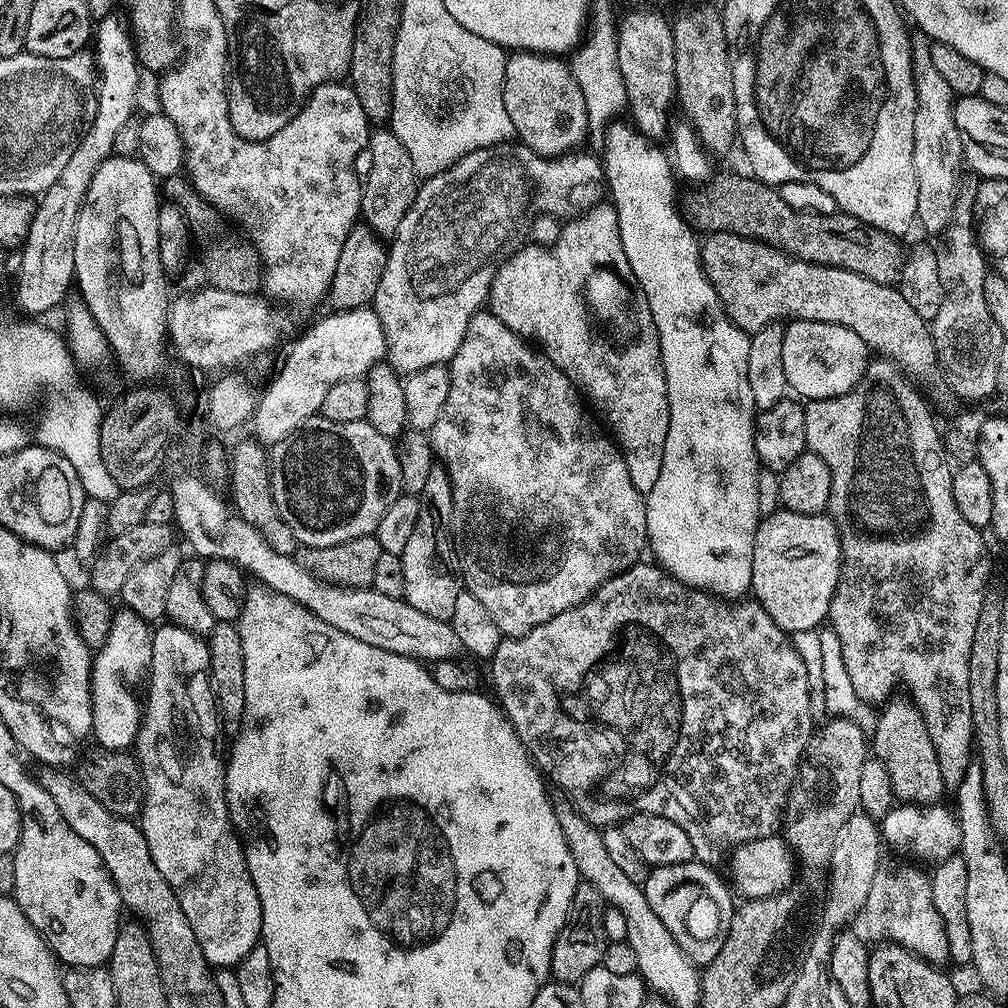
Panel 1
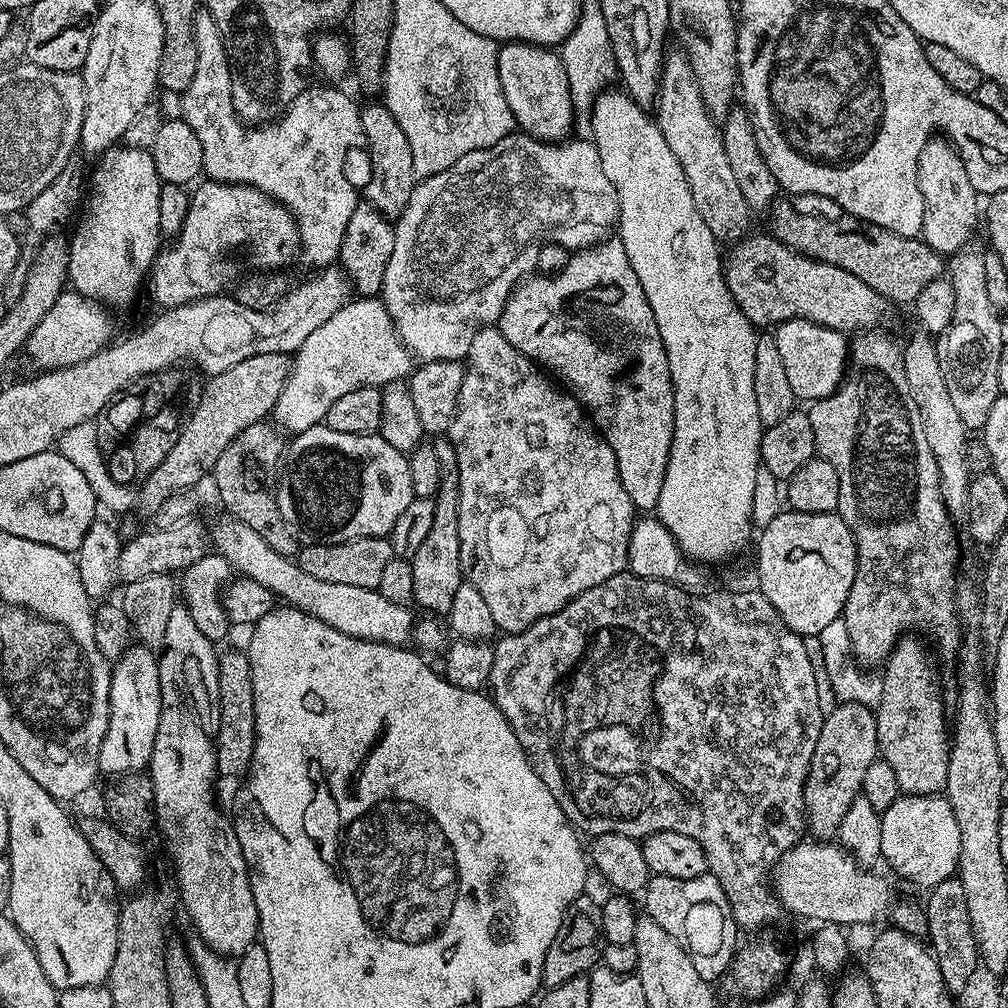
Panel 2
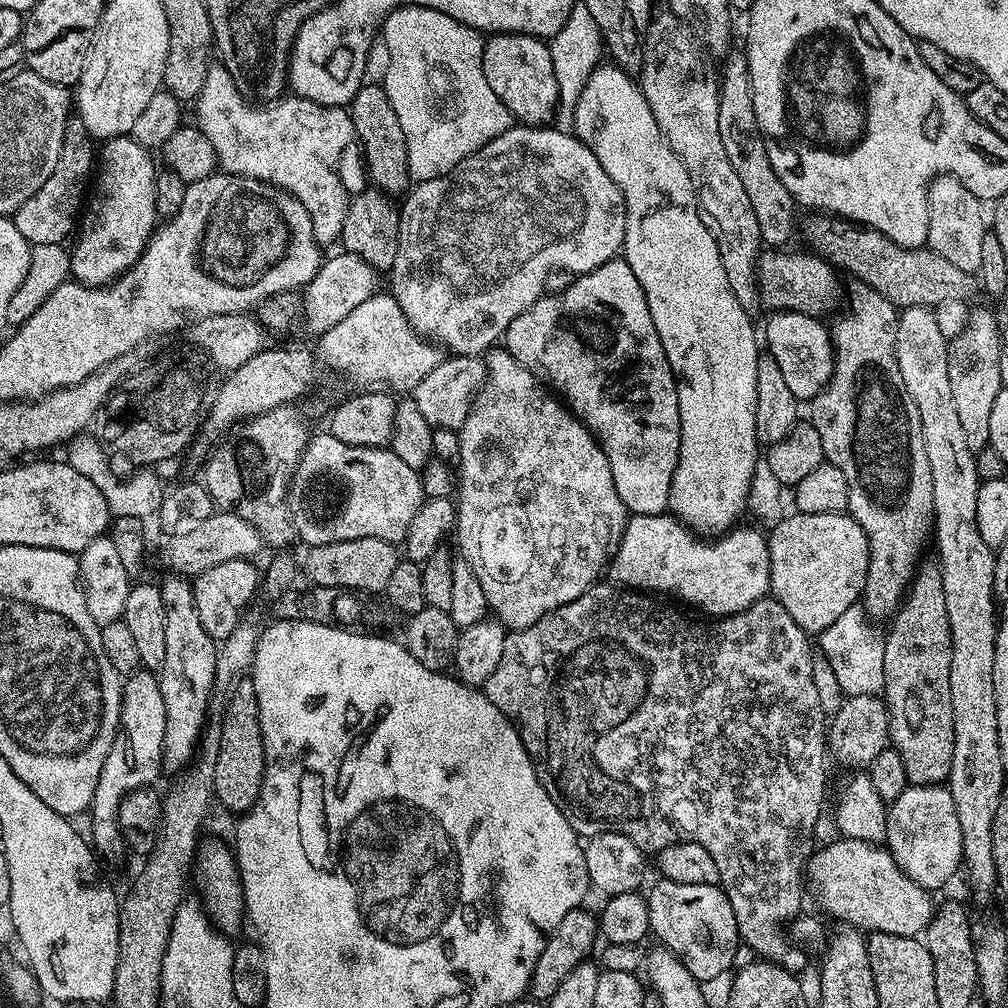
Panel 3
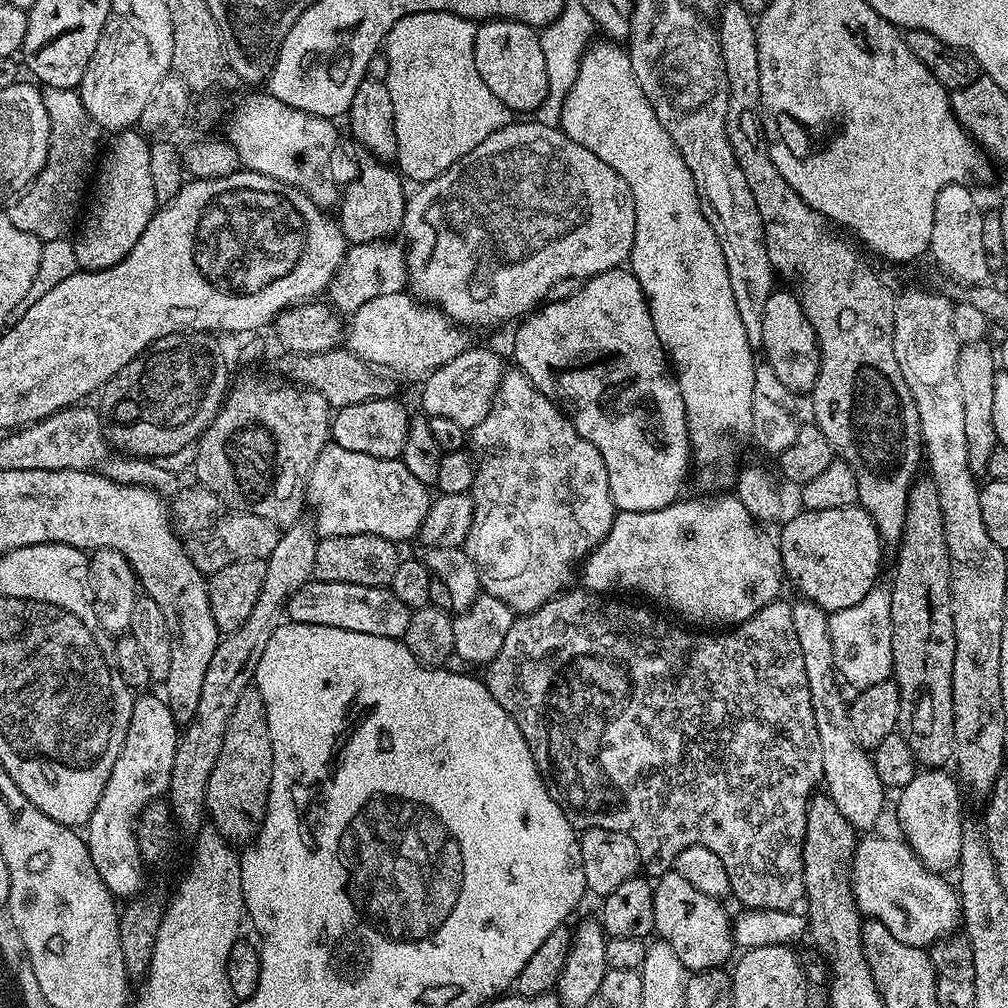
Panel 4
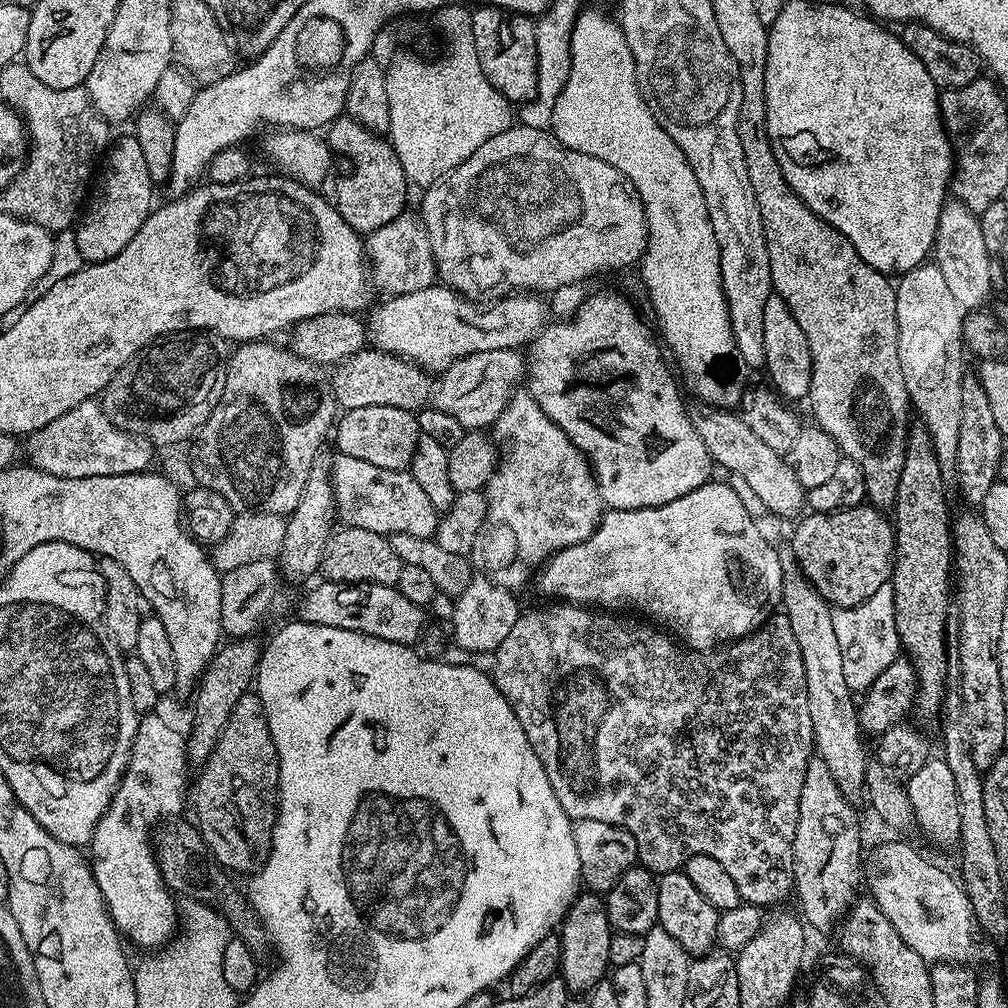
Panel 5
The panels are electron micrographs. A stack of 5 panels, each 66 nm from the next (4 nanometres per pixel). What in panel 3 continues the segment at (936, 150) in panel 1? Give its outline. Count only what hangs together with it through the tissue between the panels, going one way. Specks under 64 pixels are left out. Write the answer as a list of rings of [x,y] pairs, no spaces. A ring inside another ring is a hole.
[[[941,174],[928,186],[928,223],[927,247],[934,249],[946,262],[954,262],[958,270],[979,273],[982,266],[982,238],[986,231],[986,216],[979,196],[970,194],[968,185],[954,176]]]

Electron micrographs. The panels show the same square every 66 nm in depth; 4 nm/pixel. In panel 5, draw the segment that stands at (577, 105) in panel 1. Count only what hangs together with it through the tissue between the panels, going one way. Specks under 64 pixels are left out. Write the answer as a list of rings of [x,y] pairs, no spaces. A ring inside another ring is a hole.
[[[491,6],[473,7],[471,14],[472,37],[474,46],[478,50],[478,62],[482,62],[484,76],[513,105],[527,104],[536,96],[536,87],[538,86],[536,25],[533,17]]]

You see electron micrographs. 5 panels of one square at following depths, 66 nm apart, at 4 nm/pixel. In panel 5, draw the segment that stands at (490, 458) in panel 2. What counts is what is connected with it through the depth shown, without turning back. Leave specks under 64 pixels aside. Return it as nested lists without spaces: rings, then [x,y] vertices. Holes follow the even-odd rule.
[[[518,390],[512,395],[506,410],[496,419],[494,443],[498,449],[498,463],[495,474],[488,480],[487,496],[502,496],[504,490],[502,486],[528,486],[522,490],[530,490],[530,506],[536,508],[538,512],[536,524],[538,526],[546,524],[546,528],[552,528],[552,546],[558,546],[558,552],[594,534],[606,505],[600,496],[589,461],[585,460],[578,449],[572,445],[570,438],[566,438],[564,431],[553,420],[546,418],[542,406],[534,402],[531,392]]]

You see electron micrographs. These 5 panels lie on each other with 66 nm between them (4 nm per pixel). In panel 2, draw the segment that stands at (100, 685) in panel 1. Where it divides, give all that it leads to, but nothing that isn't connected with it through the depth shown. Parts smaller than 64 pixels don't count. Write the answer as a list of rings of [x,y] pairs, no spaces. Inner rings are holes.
[[[136,642],[125,647],[110,669],[110,718],[100,747],[98,768],[101,773],[109,772],[109,777],[115,778],[139,773],[148,767],[154,734],[158,734],[160,665],[153,649]]]

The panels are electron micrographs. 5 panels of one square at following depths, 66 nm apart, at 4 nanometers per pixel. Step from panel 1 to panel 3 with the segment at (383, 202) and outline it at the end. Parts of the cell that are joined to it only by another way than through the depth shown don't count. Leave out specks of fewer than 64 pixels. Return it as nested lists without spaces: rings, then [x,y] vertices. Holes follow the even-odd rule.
[[[365,83],[354,94],[350,105],[352,125],[356,131],[355,139],[360,140],[360,148],[364,151],[364,160],[368,163],[368,176],[373,185],[381,192],[396,198],[407,193],[410,188],[408,175],[408,159],[406,158],[406,134],[402,134],[402,125],[398,123],[398,114],[394,114],[394,106],[390,106],[390,98],[386,98],[386,90],[379,83]]]

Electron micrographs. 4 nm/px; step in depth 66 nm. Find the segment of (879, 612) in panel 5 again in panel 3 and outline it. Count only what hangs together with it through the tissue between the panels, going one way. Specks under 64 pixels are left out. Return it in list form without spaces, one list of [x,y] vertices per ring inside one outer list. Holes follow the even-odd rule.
[[[857,606],[846,610],[846,614],[841,614],[835,622],[830,622],[830,626],[826,626],[826,630],[819,633],[818,636],[818,640],[820,640],[818,650],[824,655],[824,664],[832,671],[832,676],[836,679],[837,686],[844,691],[845,697],[857,696],[858,694],[880,696],[884,691],[884,679],[886,678],[884,642],[881,633],[876,633],[868,623],[870,620],[863,607]]]

